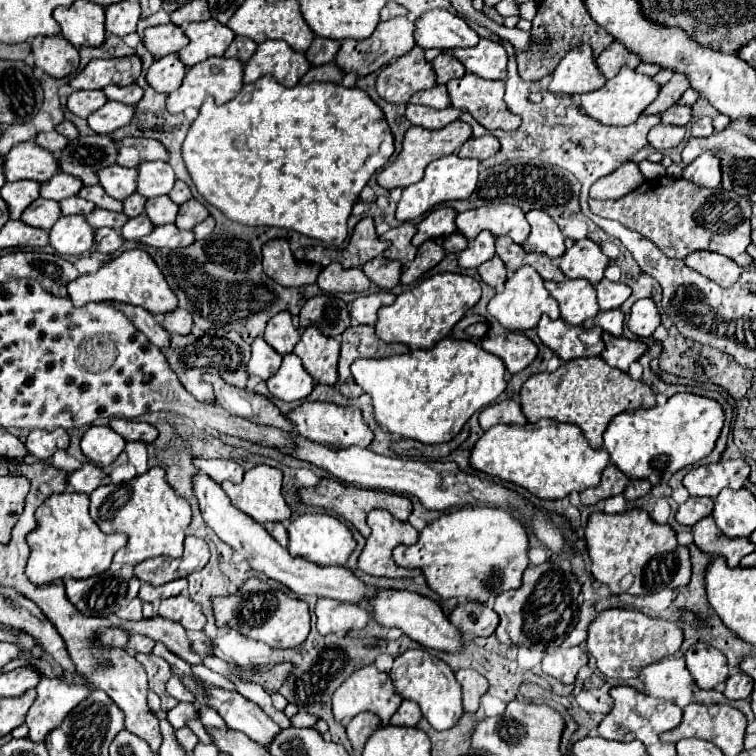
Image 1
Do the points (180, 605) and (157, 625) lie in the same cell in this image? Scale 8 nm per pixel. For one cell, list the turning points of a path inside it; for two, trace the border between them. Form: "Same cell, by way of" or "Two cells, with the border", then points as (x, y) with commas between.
Two cells, with the border (159, 602), (159, 614), (163, 618), (179, 622), (187, 631)

